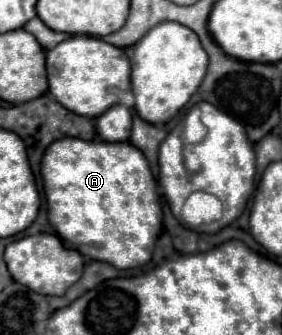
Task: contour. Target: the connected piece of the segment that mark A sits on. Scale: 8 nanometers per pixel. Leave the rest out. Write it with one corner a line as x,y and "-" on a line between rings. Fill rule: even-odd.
63,137
47,147
41,175
49,205
49,225
67,247
117,269
139,267
151,259
155,239
161,233
163,211
149,163
135,145

